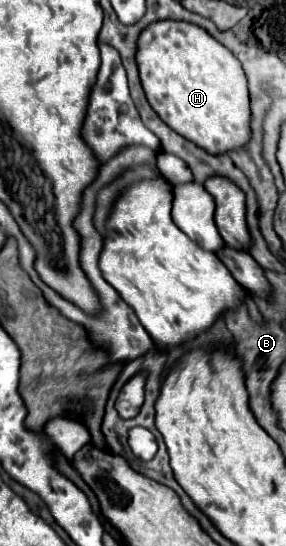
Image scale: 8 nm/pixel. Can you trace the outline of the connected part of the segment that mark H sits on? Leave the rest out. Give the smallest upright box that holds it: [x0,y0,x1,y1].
[138,20,250,154]

